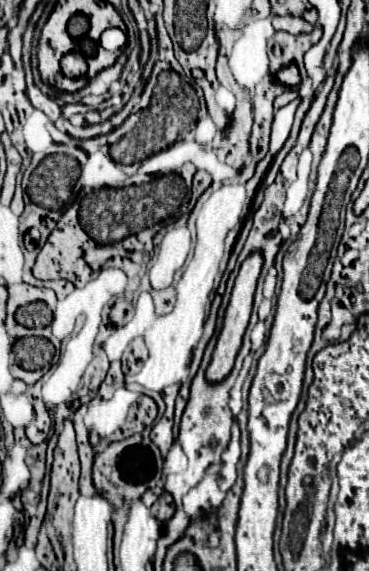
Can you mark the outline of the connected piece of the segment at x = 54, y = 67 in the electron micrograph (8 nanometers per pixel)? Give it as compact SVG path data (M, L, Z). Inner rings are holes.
M42 25L40 39L38 39L38 69L44 83L58 91L74 93L86 85L86 79L68 79L60 71L60 59L66 53L78 51L78 41L74 41L66 25Z

